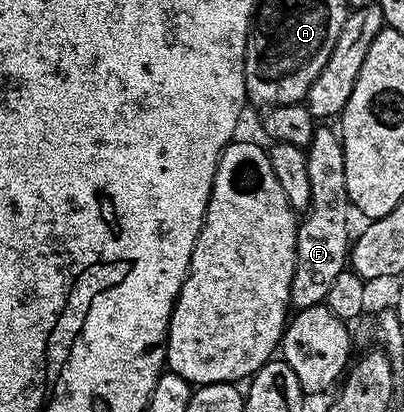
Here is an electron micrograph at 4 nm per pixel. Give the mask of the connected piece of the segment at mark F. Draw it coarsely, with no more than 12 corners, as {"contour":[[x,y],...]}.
{"contour":[[339,130],[305,148],[312,199],[297,222],[295,310],[325,302],[352,248]]}

